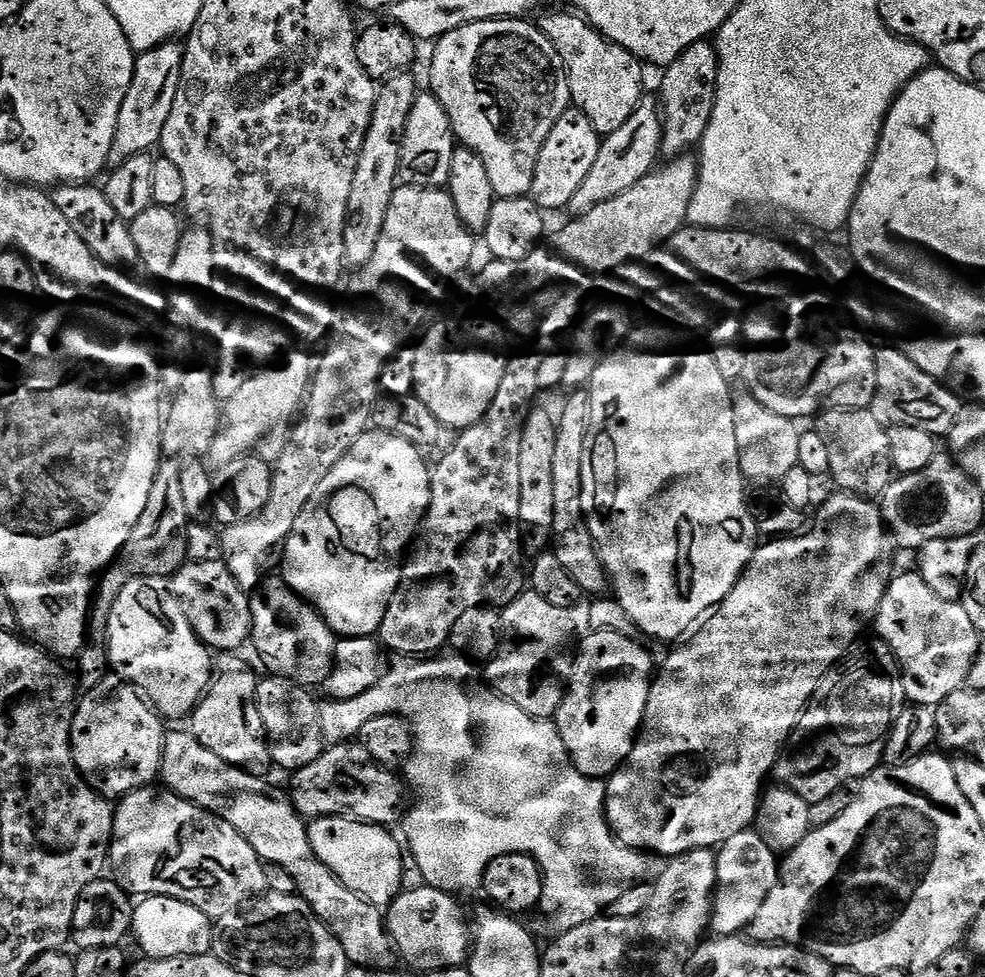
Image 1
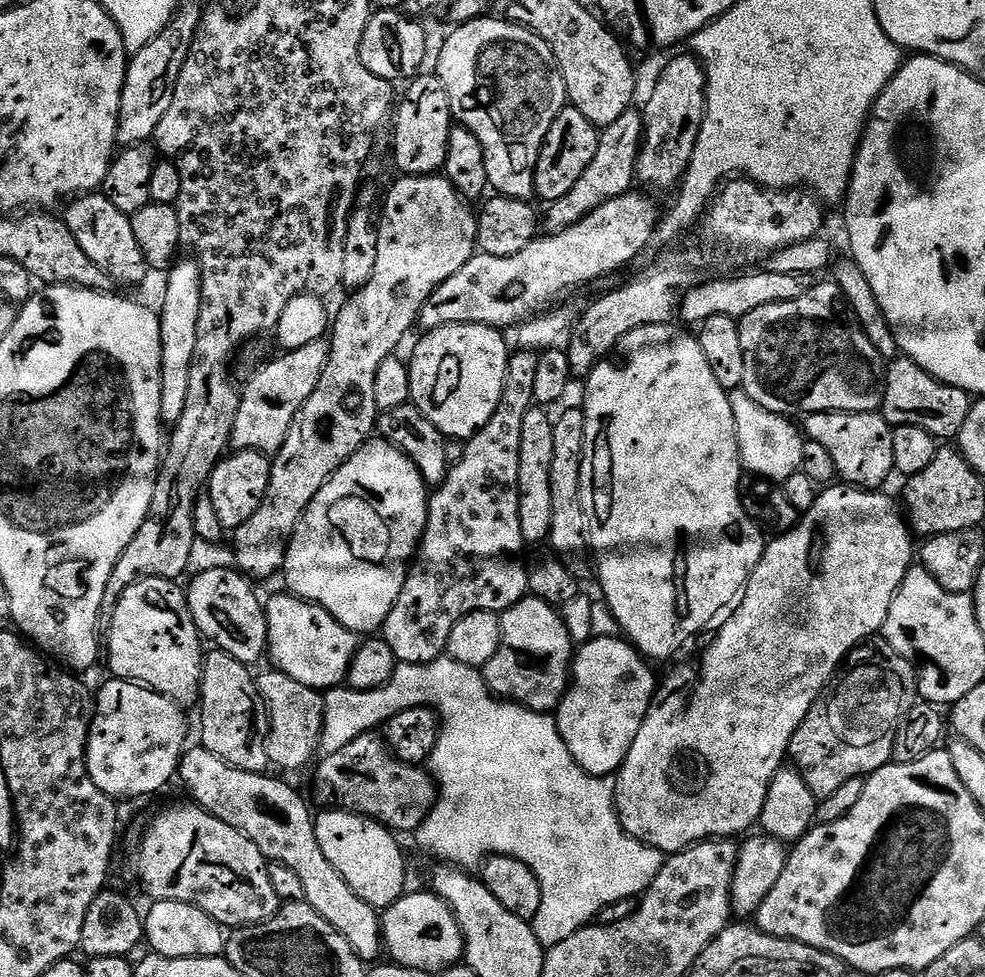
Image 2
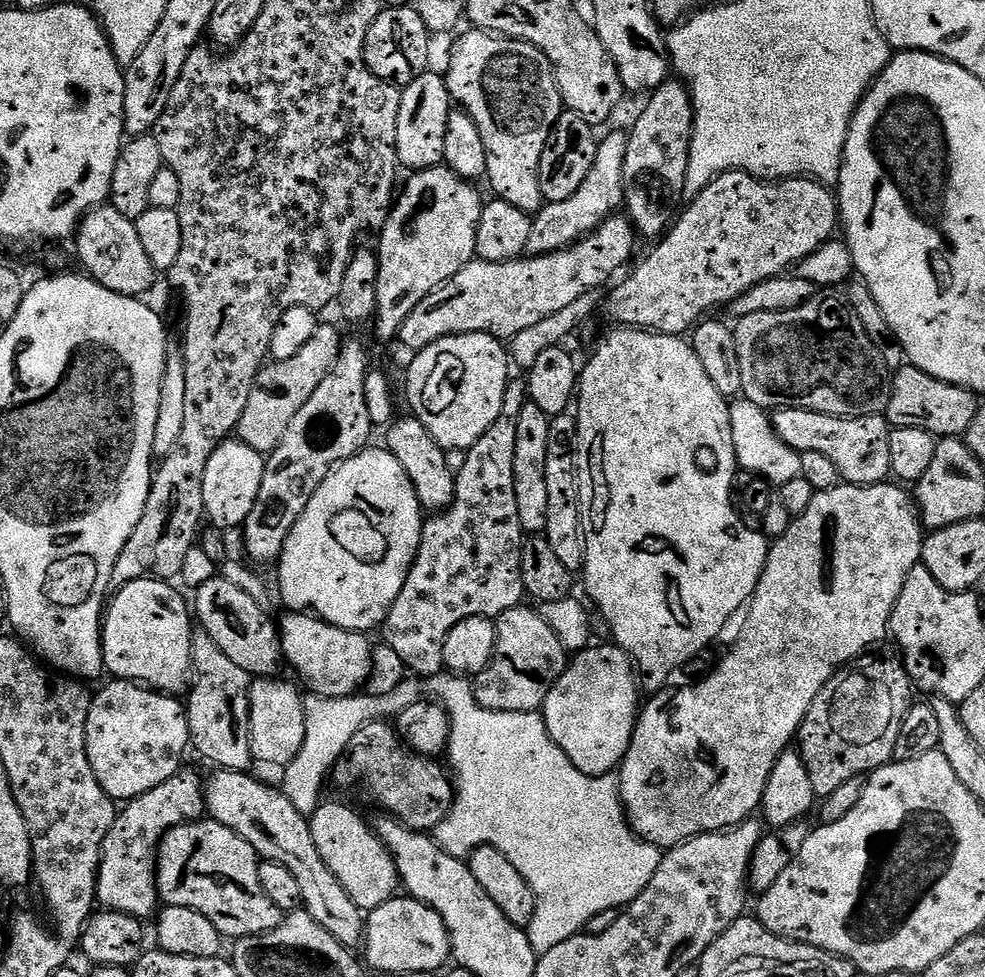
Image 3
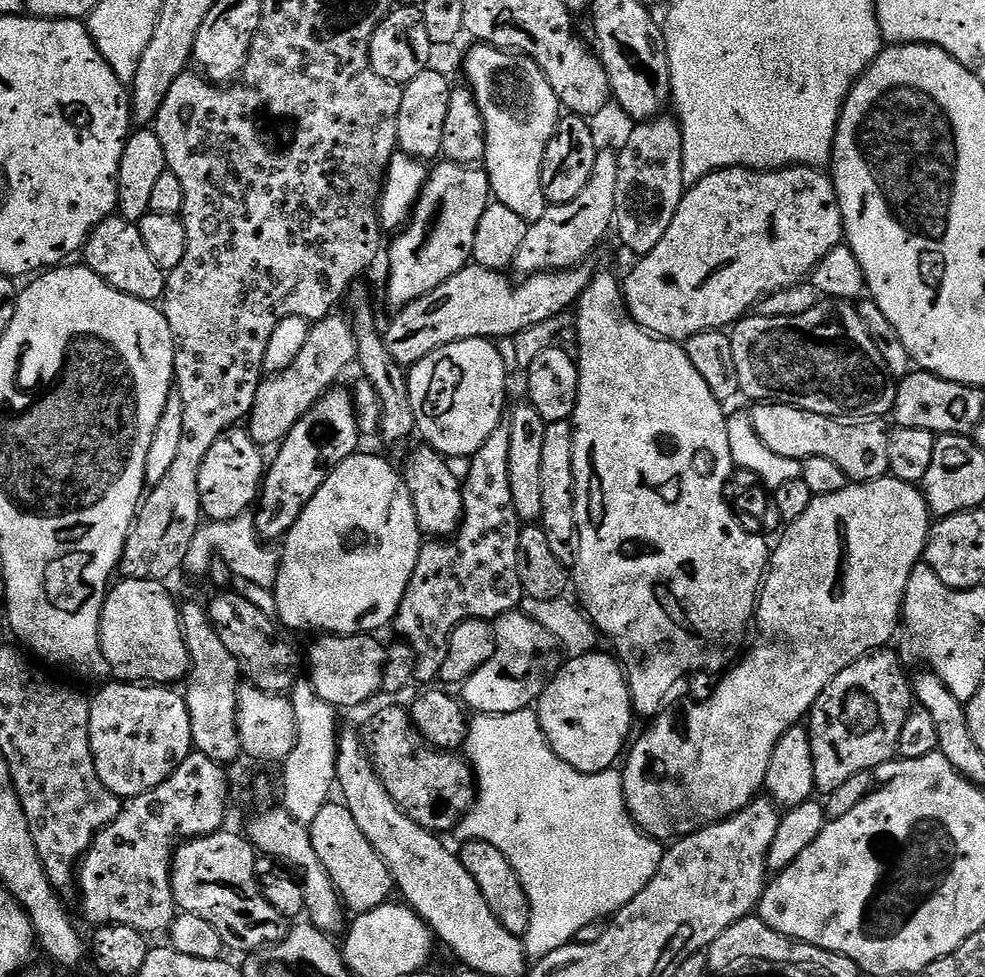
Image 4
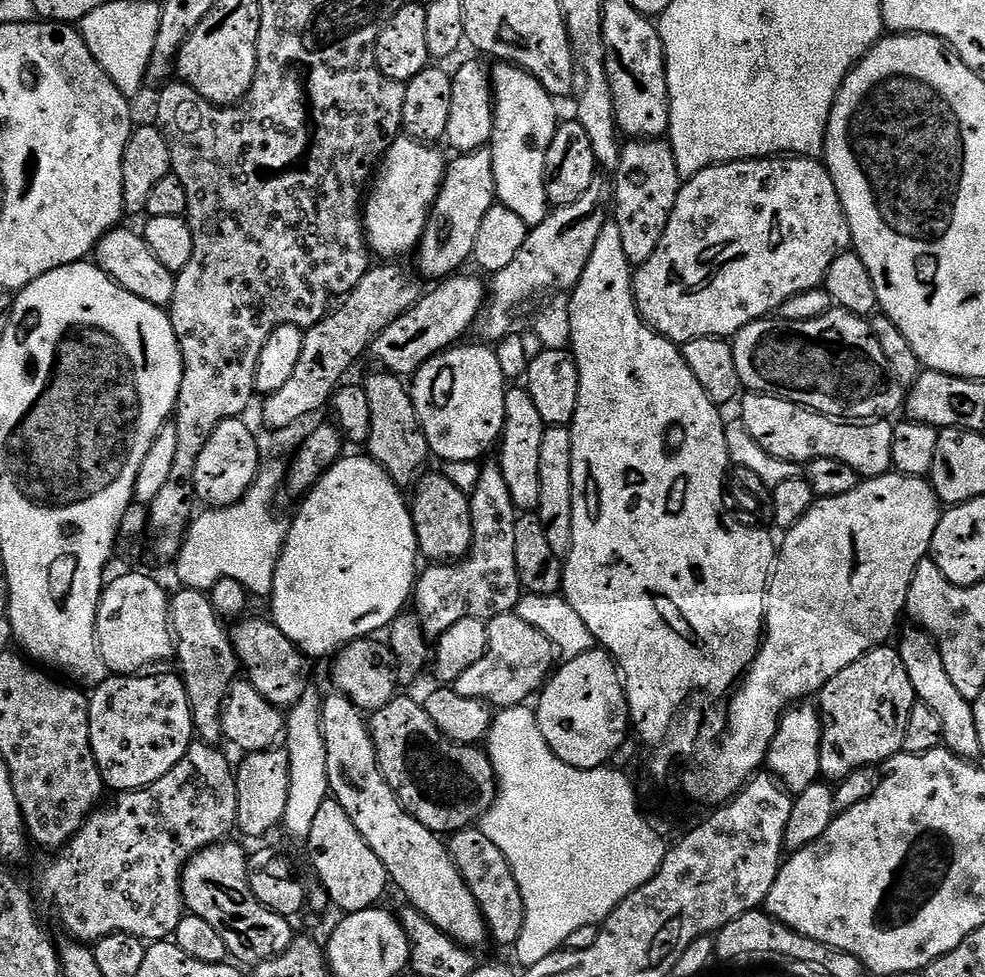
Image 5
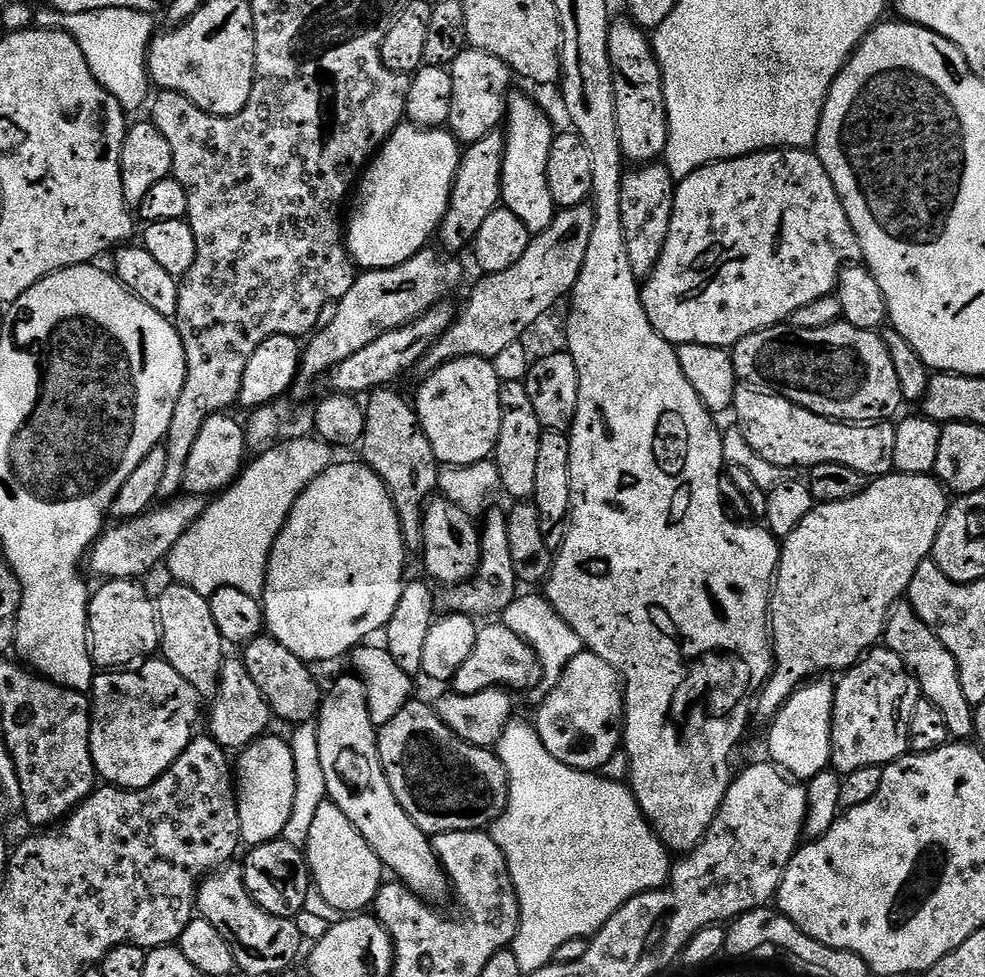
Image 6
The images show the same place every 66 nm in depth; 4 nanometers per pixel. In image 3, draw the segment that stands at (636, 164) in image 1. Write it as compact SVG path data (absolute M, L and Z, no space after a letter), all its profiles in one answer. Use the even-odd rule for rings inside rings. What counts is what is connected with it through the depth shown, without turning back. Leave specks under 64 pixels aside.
M612 132L596 145L594 166L590 166L590 174L586 174L582 186L566 202L545 203L540 211L532 216L530 226L530 242L526 242L526 253L530 256L541 256L569 248L579 240L589 236L602 222L621 211L624 202L624 179L622 166L626 166L626 146L628 132Z

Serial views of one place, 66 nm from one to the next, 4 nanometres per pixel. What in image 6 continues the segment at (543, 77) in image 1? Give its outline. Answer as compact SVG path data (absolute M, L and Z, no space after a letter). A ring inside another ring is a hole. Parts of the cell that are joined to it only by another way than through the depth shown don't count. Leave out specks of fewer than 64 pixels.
M513 95L508 101L506 113L506 139L504 142L504 158L502 170L502 182L500 183L500 194L503 207L509 208L526 226L530 233L541 232L550 226L558 211L556 203L550 198L550 186L546 182L546 166L550 162L550 146L554 139L552 124L544 117L544 112L528 96Z

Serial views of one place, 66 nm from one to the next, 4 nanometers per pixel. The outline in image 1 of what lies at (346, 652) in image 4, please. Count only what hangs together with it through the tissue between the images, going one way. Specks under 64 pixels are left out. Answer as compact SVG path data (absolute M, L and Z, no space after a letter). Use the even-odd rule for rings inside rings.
M280 578L269 579L251 597L251 601L252 638L250 644L251 647L256 647L256 652L260 655L261 662L264 663L265 673L281 676L285 682L298 684L301 688L309 690L315 689L315 684L316 687L323 686L334 666L336 641L338 639L332 627L324 621L324 617L304 597L298 595L297 592L293 592Z

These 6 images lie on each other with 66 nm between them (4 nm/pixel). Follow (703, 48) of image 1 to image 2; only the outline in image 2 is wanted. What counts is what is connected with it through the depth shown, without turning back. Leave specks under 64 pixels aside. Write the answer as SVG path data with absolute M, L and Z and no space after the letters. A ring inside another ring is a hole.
M687 55L674 57L661 70L648 101L642 107L644 139L640 142L640 153L636 159L636 180L644 183L645 189L653 188L656 192L675 189L683 181L692 164L694 146L706 114L704 66L695 55Z

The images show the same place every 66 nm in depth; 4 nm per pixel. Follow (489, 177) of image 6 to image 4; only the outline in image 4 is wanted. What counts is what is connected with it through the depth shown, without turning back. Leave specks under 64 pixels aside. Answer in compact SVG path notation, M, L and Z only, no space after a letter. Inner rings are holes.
M444 160L437 163L428 173L428 181L424 183L424 188L420 191L420 196L416 199L416 207L412 209L410 222L405 224L403 228L395 233L396 236L392 240L392 249L387 249L386 260L388 256L388 304L392 310L404 308L410 302L414 302L418 298L422 298L426 294L430 294L430 290L434 290L438 286L442 286L442 282L446 282L446 278L454 278L454 274L458 274L458 270L468 267L472 260L472 251L474 250L474 233L478 230L478 222L482 218L482 214L486 214L490 201L493 199L492 187L488 181L487 171L483 167L473 166L471 164L456 164L452 160Z

